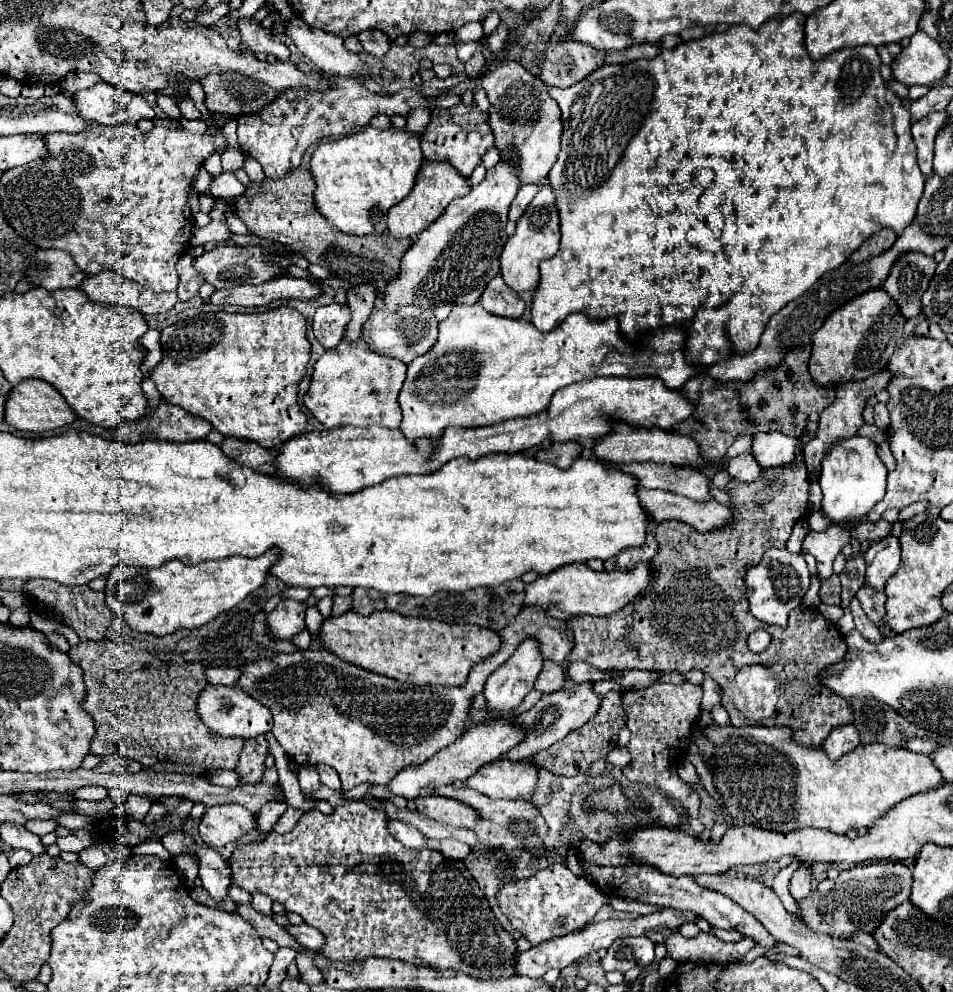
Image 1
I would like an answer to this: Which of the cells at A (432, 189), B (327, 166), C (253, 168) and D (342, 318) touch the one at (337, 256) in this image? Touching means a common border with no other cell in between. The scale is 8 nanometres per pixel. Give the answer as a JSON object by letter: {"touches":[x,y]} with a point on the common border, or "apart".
{"A":{"touches":[398,237]},"B":{"touches":[330,223]},"C":{"touches":[259,181]},"D":"apart"}

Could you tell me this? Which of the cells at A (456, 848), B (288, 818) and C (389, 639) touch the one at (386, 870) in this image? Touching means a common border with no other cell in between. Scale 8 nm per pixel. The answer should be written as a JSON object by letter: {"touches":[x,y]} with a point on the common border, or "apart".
{"A":{"touches":[449,858]},"B":{"touches":[291,828]},"C":"apart"}

